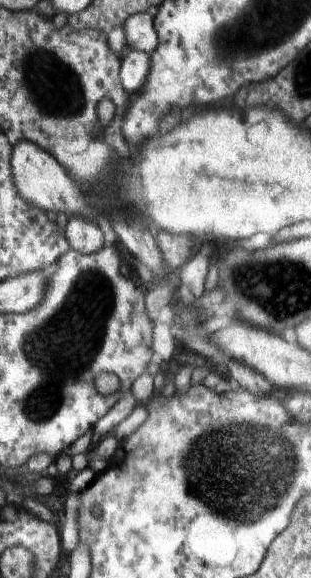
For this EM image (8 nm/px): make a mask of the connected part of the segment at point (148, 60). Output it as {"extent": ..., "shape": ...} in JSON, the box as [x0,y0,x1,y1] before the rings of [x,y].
{"extent":[122,49,152,97],"shape":[[[133,49],[123,57],[122,86],[131,97],[139,96],[146,89],[151,73],[152,58],[149,54]]]}

